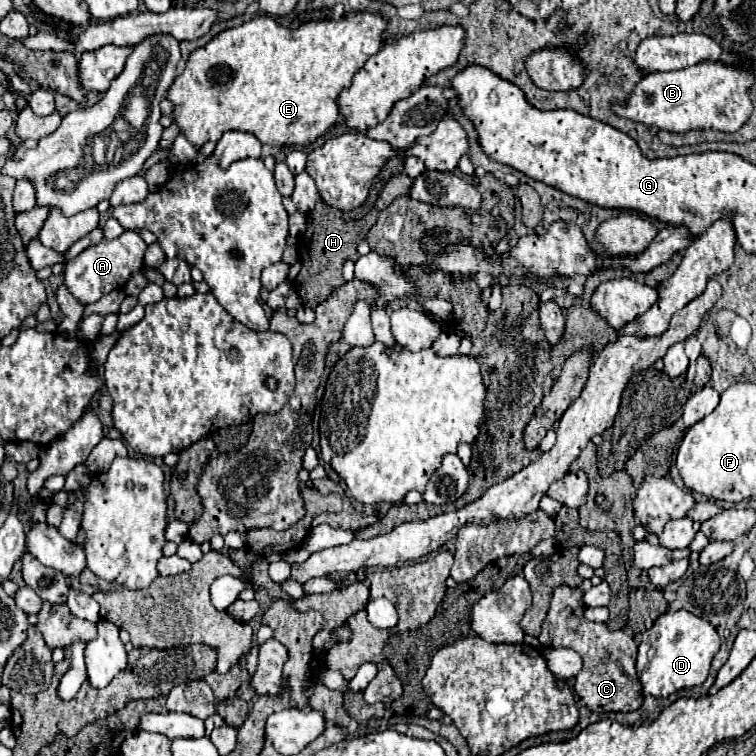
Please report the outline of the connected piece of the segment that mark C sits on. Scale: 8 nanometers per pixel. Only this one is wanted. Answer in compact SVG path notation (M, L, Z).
M560 584L552 590L550 610L542 622L542 632L538 636L544 648L572 648L582 660L582 672L576 676L574 690L580 700L598 714L604 712L634 712L642 706L642 686L636 676L636 652L638 646L634 638L624 632L610 632L606 624L588 622L584 618L584 592L578 586Z

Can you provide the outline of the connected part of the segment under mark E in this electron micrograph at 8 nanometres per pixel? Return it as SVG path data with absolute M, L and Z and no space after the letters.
M358 12L340 20L306 22L296 30L280 26L272 16L256 16L238 28L220 32L206 46L190 54L184 72L168 90L168 98L174 102L172 118L194 146L202 146L208 140L218 142L228 130L250 132L270 146L314 144L340 120L338 94L350 88L354 74L364 62L382 50L386 28L388 20L374 12Z

